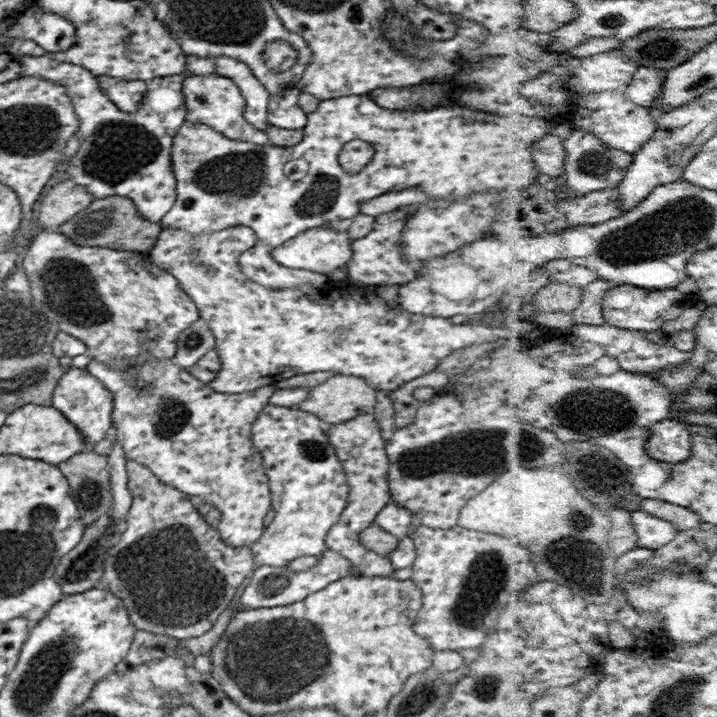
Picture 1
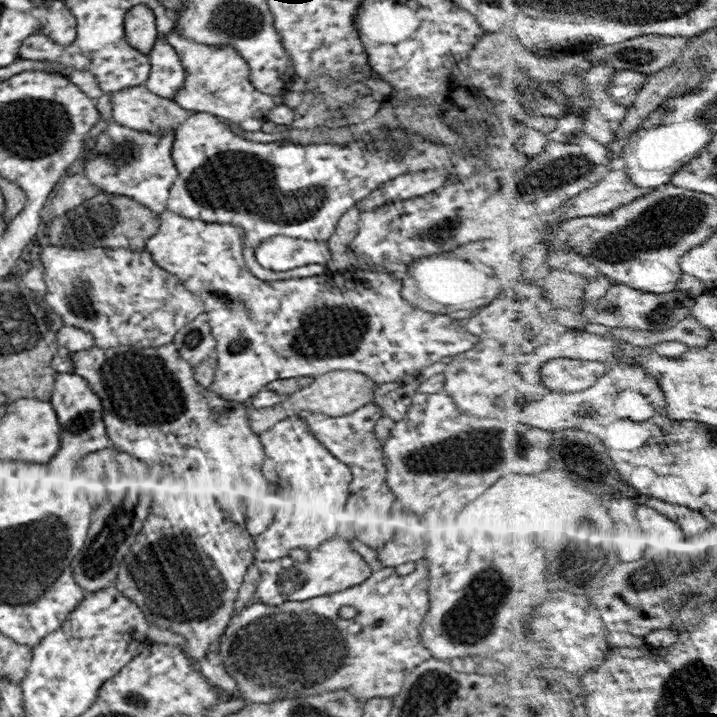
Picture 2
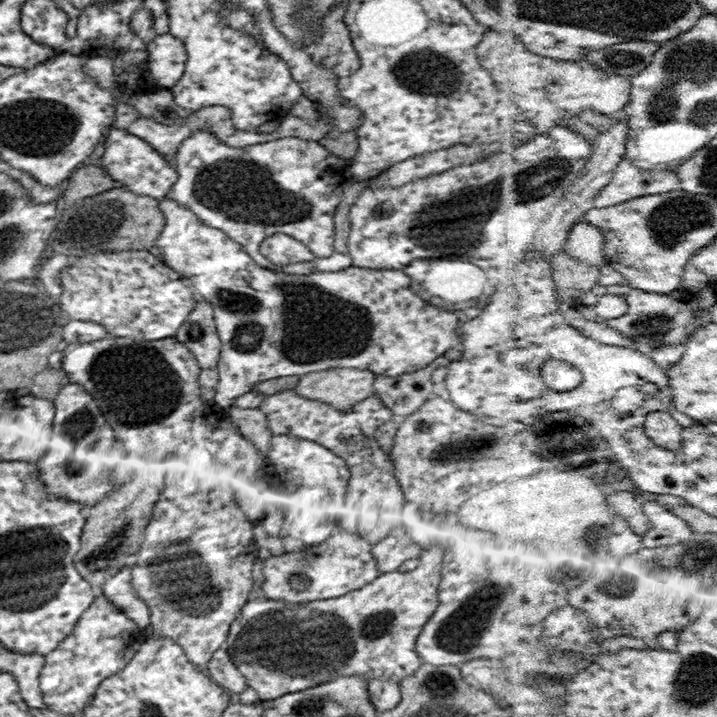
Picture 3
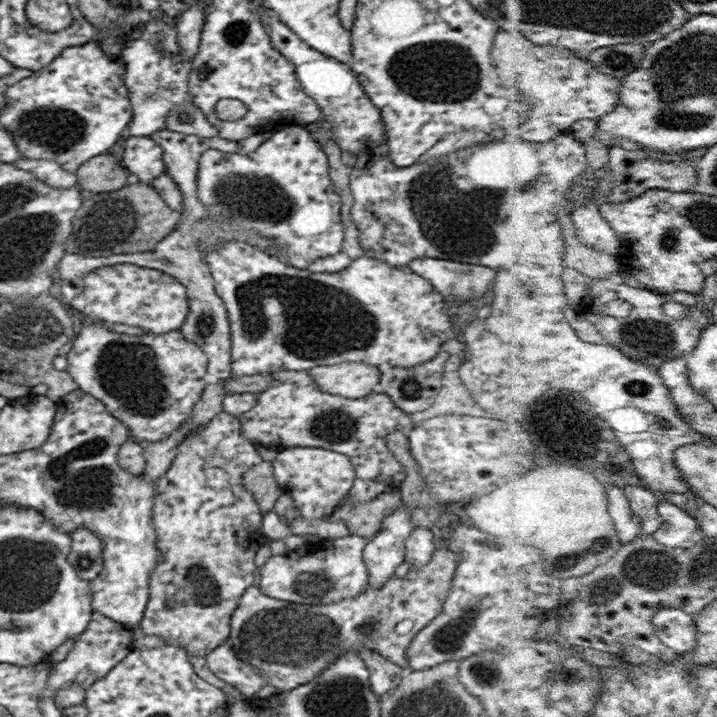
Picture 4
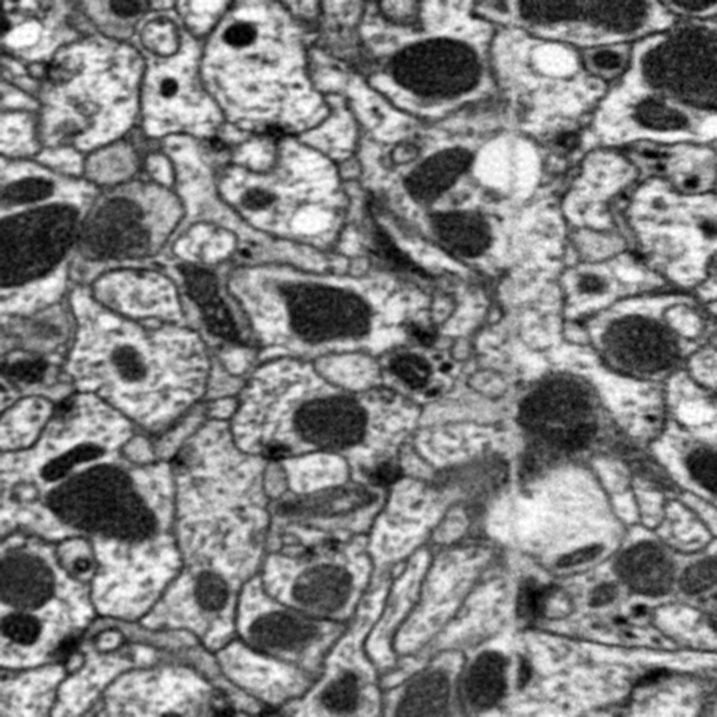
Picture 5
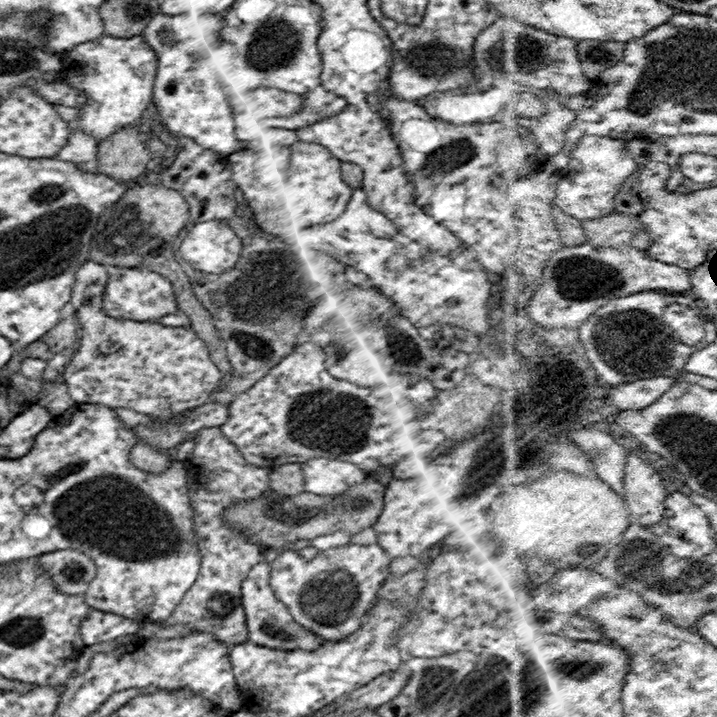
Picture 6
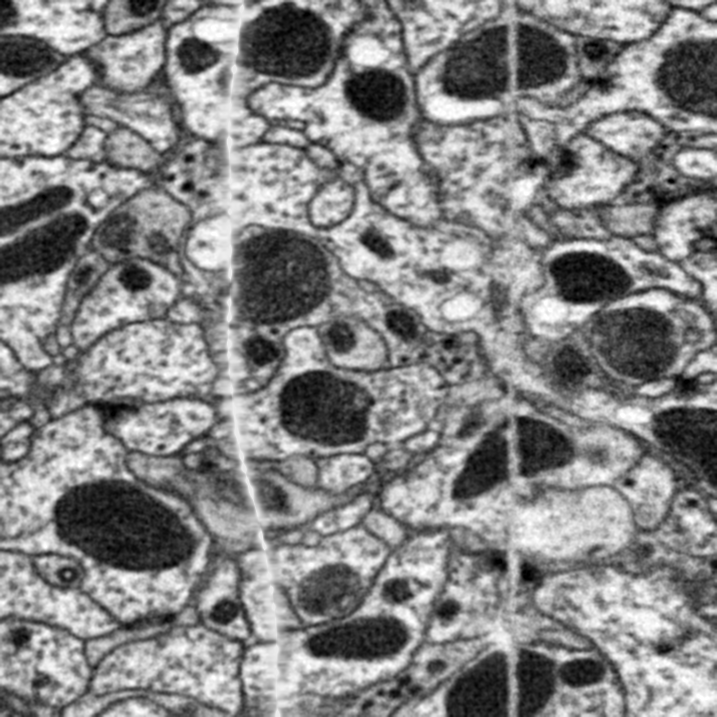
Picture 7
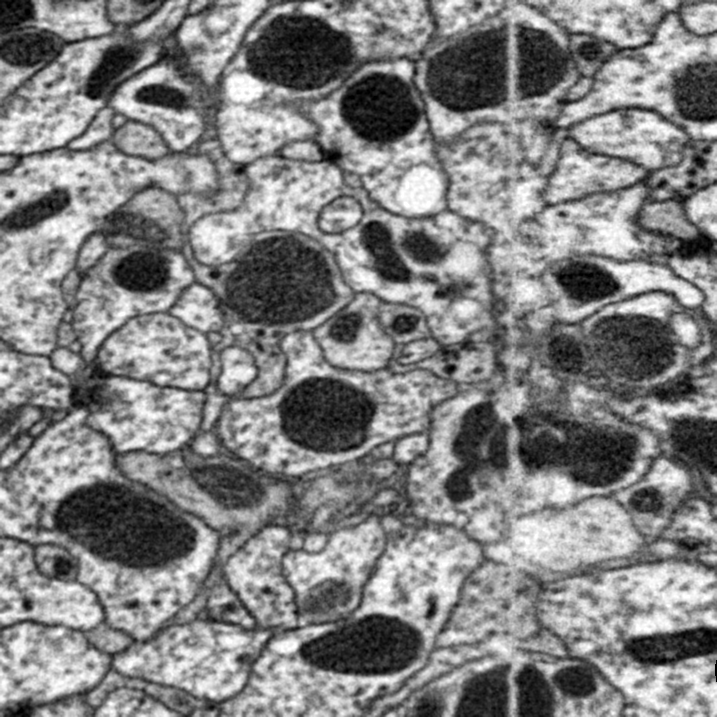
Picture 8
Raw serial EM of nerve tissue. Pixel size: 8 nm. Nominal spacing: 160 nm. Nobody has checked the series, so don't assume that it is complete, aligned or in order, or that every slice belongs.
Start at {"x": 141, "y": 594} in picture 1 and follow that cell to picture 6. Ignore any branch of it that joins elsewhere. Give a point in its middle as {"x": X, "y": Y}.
{"x": 219, "y": 477}

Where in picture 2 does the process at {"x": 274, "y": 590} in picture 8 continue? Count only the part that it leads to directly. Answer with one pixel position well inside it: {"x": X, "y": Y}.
{"x": 271, "y": 655}

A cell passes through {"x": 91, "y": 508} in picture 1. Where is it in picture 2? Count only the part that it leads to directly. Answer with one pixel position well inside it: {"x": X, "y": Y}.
{"x": 97, "y": 475}

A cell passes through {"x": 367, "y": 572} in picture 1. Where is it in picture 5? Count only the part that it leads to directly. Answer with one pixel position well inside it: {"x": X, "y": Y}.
{"x": 287, "y": 409}

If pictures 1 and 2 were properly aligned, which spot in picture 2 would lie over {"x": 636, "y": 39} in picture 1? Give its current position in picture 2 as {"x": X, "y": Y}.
{"x": 632, "y": 39}

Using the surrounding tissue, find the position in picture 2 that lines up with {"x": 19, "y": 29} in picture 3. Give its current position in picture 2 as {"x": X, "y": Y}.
{"x": 19, "y": 30}

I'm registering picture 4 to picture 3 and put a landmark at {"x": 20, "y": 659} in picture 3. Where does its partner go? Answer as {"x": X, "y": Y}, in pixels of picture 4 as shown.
{"x": 16, "y": 658}

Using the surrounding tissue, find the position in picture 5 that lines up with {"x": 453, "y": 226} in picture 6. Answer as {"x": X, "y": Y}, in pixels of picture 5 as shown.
{"x": 456, "y": 231}

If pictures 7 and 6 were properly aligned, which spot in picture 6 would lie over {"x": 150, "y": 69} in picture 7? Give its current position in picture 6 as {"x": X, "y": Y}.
{"x": 153, "y": 69}

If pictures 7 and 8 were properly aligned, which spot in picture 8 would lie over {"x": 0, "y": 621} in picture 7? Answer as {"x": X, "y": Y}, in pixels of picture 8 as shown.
{"x": 0, "y": 616}

